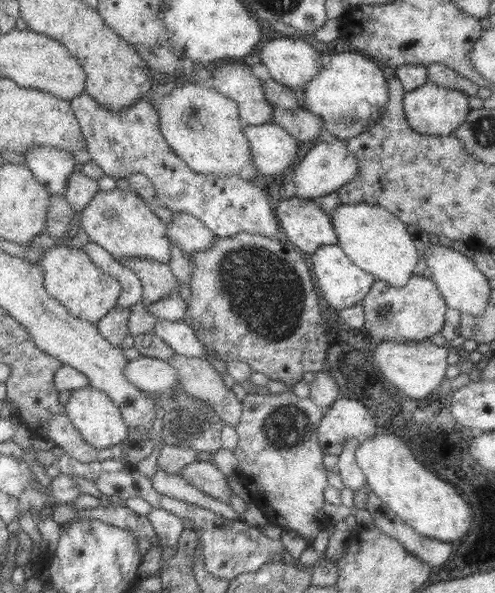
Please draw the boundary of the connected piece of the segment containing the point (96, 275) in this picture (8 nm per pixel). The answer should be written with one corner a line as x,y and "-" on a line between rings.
59,243
43,252
40,263
46,270
46,285
55,298
58,298
74,315
91,322
101,322
109,312
118,306
123,294
123,283
92,260
83,248
71,248

